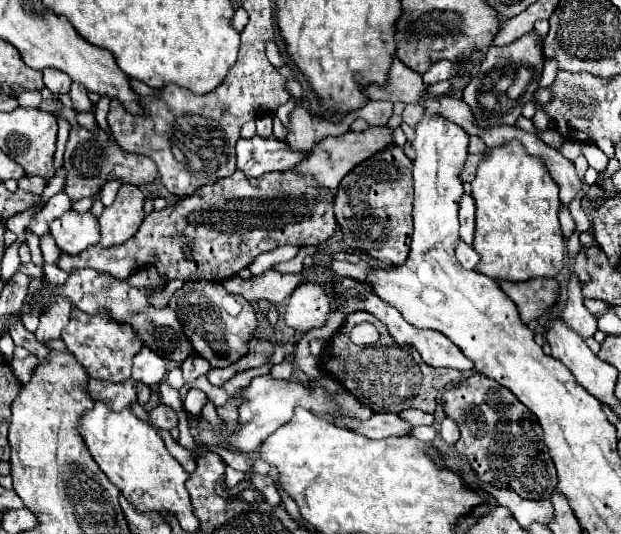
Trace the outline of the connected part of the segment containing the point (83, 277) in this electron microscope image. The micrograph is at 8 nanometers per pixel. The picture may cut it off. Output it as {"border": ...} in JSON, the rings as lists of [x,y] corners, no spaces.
{"border":[[[142,267],[142,271],[136,271],[126,281],[112,279],[110,275],[98,273],[94,269],[78,269],[78,271],[70,273],[70,277],[66,279],[66,283],[62,287],[54,287],[54,285],[46,283],[46,287],[42,291],[42,305],[48,303],[50,295],[66,295],[72,299],[74,307],[78,307],[86,313],[98,313],[102,309],[108,309],[114,319],[118,319],[120,323],[132,325],[136,335],[144,341],[146,347],[150,347],[152,351],[162,355],[162,359],[166,359],[168,363],[180,365],[184,359],[188,359],[194,353],[194,349],[192,349],[190,341],[186,339],[182,325],[176,319],[176,313],[170,307],[154,309],[148,303],[150,291],[160,291],[166,285],[166,281],[162,281],[162,279],[164,277],[158,275],[154,271],[154,267]]]}

